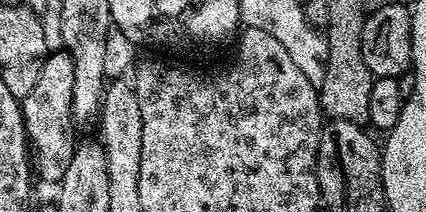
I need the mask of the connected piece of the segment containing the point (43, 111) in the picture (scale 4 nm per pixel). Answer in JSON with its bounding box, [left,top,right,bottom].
[21,49,76,185]

